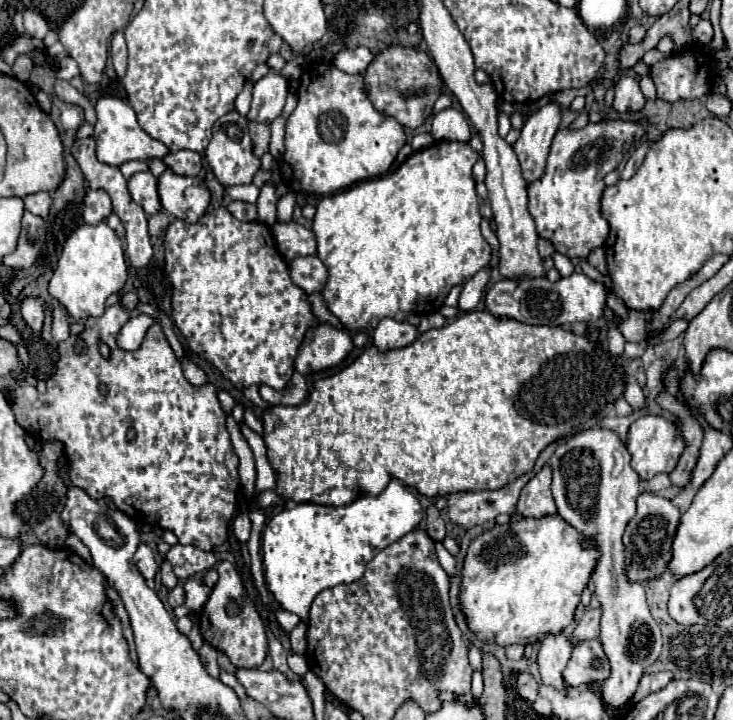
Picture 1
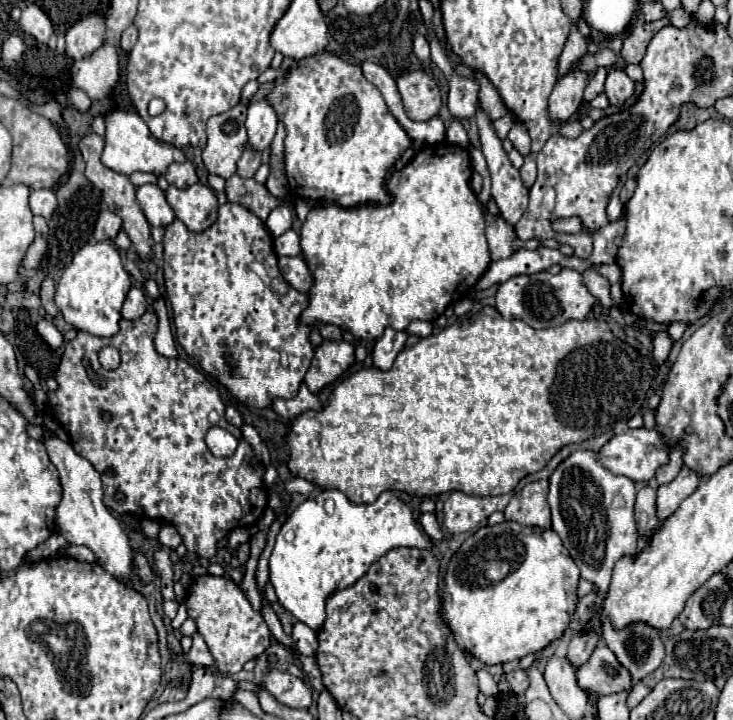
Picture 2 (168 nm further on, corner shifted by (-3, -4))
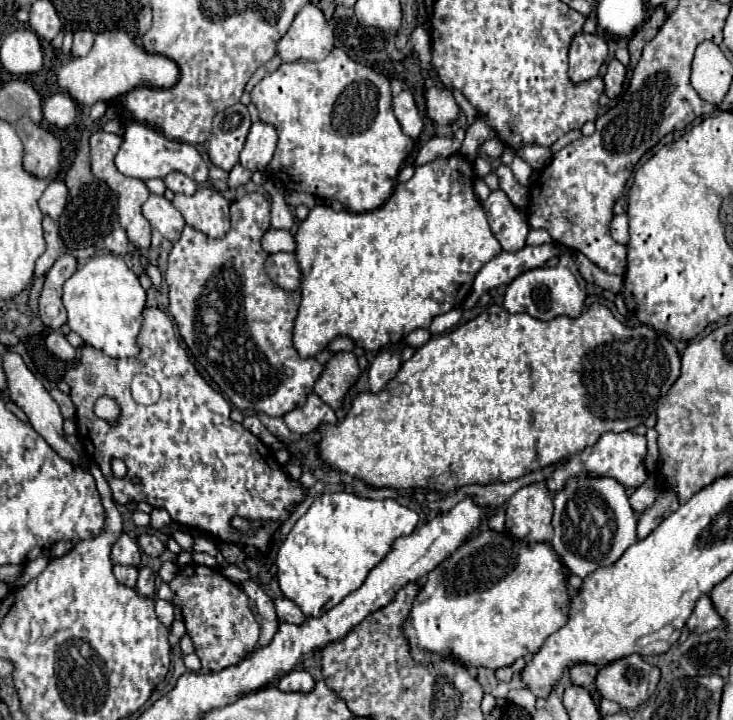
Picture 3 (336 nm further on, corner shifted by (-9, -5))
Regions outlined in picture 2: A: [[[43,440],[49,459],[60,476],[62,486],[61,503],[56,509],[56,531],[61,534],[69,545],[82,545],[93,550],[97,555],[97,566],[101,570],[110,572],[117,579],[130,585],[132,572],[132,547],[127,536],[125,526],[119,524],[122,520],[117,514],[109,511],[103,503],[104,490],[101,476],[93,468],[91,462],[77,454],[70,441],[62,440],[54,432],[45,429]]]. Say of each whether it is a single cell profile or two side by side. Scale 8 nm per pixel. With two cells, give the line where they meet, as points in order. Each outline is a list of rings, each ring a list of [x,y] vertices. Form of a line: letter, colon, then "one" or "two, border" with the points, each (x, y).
A: one

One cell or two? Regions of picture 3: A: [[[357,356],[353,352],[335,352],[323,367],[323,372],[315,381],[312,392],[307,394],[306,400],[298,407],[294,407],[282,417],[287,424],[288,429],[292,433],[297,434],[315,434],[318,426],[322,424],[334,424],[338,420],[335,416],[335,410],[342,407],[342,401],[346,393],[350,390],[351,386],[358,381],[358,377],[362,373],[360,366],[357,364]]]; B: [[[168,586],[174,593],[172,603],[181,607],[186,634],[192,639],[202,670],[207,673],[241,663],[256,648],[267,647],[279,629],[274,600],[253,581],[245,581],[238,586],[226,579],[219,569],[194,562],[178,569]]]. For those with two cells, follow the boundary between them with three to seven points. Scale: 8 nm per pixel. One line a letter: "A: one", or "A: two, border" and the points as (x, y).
A: two, border (312, 392), (323, 401), (334, 410)
B: two, border (240, 586), (248, 599), (250, 610), (259, 626), (259, 636), (256, 642), (258, 647)

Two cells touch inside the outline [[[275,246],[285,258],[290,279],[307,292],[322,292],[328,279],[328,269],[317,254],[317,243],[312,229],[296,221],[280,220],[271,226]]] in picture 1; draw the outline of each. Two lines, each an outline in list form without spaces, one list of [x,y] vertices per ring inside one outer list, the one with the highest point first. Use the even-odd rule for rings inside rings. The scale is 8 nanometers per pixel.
[[[280,220],[271,226],[271,232],[279,254],[285,258],[287,263],[296,258],[317,254],[314,232],[296,221]]]
[[[304,256],[287,263],[290,279],[294,285],[307,292],[322,292],[328,279],[328,269],[318,256]]]

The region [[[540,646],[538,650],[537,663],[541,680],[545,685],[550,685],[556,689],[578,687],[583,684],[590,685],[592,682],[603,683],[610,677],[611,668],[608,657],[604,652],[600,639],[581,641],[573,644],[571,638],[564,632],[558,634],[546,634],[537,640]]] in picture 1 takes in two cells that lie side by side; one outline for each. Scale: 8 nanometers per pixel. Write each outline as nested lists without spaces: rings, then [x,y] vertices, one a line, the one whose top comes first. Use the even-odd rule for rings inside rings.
[[[564,632],[546,634],[537,640],[540,646],[537,663],[541,680],[545,685],[566,690],[567,684],[562,679],[562,671],[570,659],[573,650],[571,638]]]
[[[600,639],[577,642],[568,663],[562,671],[562,679],[569,687],[592,682],[603,683],[610,677],[611,668]]]

